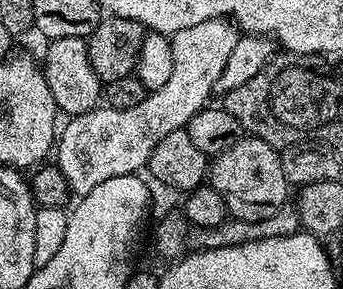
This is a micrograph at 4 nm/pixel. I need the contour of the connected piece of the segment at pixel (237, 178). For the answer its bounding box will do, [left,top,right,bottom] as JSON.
[210,137,290,221]

